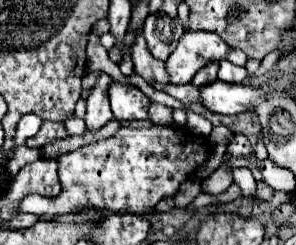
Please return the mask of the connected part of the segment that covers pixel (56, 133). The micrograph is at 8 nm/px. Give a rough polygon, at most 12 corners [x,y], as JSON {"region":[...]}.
{"region":[[43,122],[27,146],[41,150],[69,136],[63,122]]}

